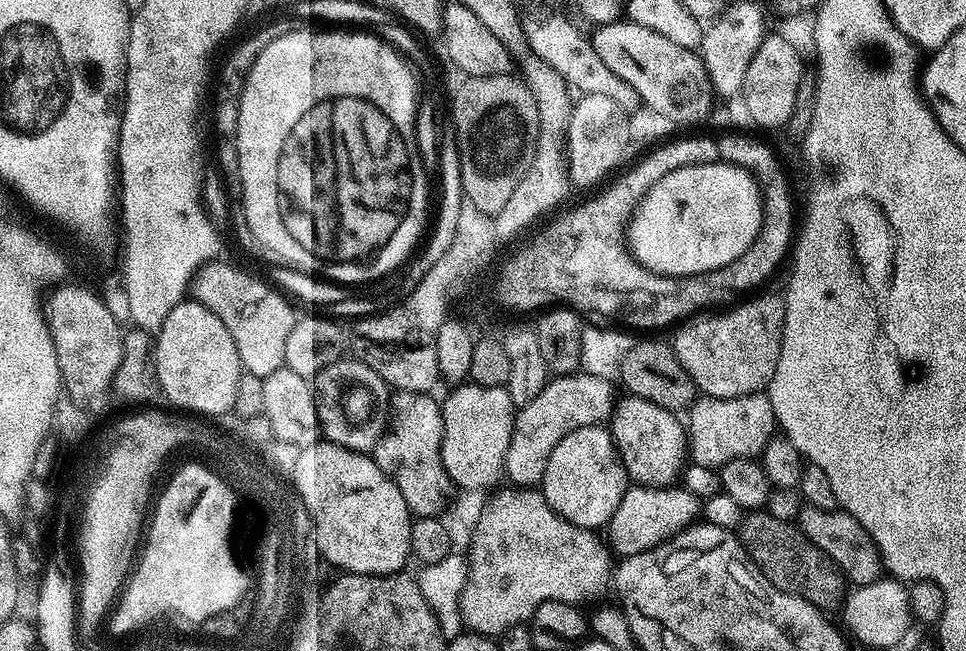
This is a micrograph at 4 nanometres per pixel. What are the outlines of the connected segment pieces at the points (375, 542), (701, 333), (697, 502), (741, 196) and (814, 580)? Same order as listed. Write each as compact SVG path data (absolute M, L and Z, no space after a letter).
M317 442L295 453L291 475L306 501L315 547L327 563L348 574L390 576L410 560L413 512L371 455Z
M779 295L755 296L719 314L697 314L673 331L677 332L670 337L672 353L703 395L738 398L764 392L774 378L778 354L782 350L784 301Z
M629 486L624 491L622 502L618 502L618 510L614 510L606 526L606 533L608 532L606 540L617 557L642 554L646 550L666 543L685 528L691 528L697 523L701 512L702 500L685 486L667 488Z
M717 162L686 166L666 174L640 199L626 225L626 244L631 256L660 276L697 276L713 272L746 254L764 225L764 202L761 185L744 168Z
M752 510L740 523L738 535L746 554L779 592L806 598L806 602L821 610L839 609L843 605L846 599L844 573L793 521L774 518L766 510Z

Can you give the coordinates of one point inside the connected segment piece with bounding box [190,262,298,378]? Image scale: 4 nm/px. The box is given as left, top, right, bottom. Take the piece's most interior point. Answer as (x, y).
(258, 320)

